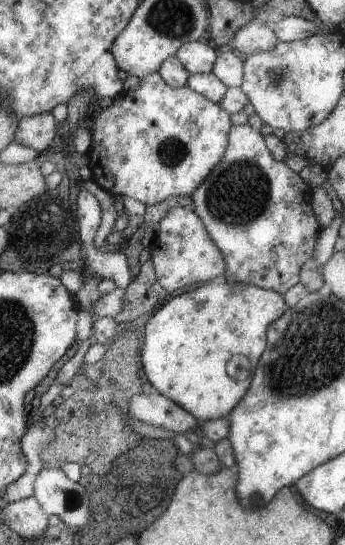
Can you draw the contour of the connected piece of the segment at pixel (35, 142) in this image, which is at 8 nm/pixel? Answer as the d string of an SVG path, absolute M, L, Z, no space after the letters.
M53 112L26 116L21 119L17 133L18 143L34 147L44 154L57 143L60 134L60 124L56 121Z

